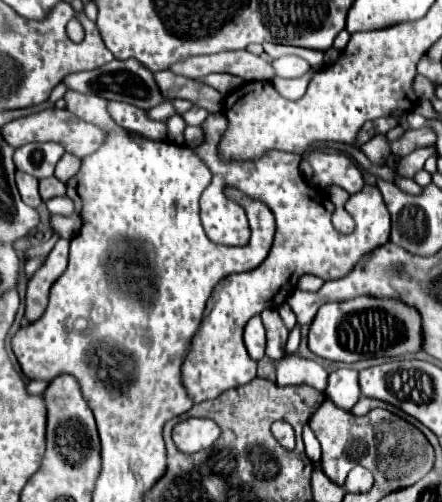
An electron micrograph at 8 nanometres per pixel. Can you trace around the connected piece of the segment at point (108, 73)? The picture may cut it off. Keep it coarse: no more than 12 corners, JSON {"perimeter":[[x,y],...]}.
{"perimeter":[[113,60],[69,74],[63,82],[81,94],[149,110],[171,102],[177,114],[193,106],[167,100],[141,62]]}

